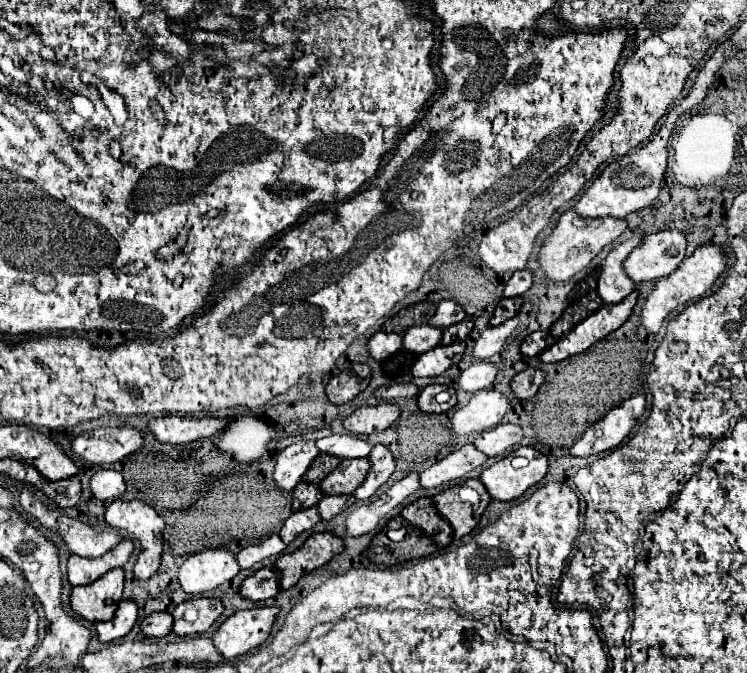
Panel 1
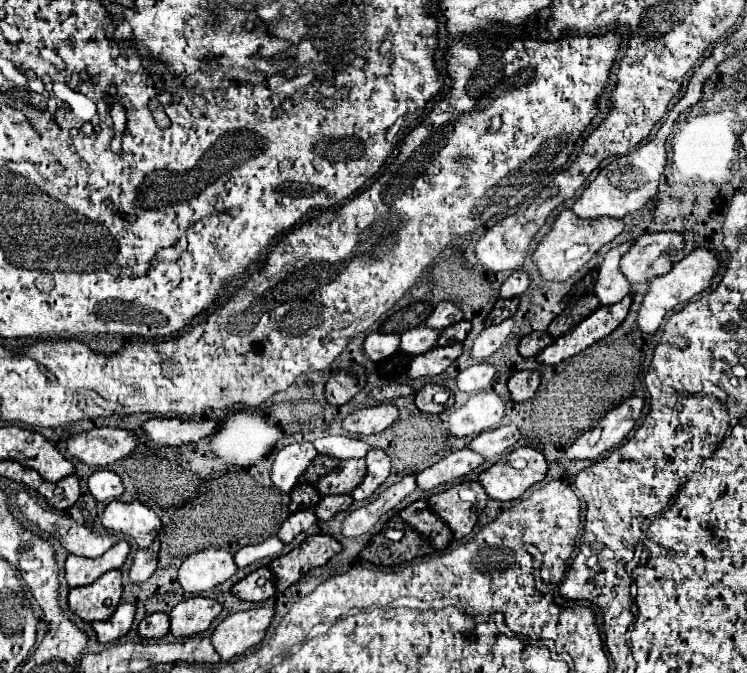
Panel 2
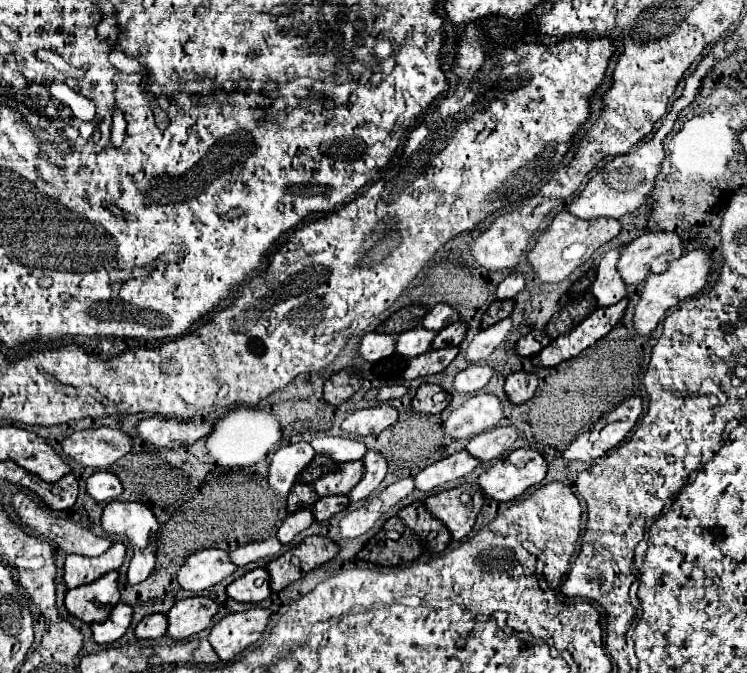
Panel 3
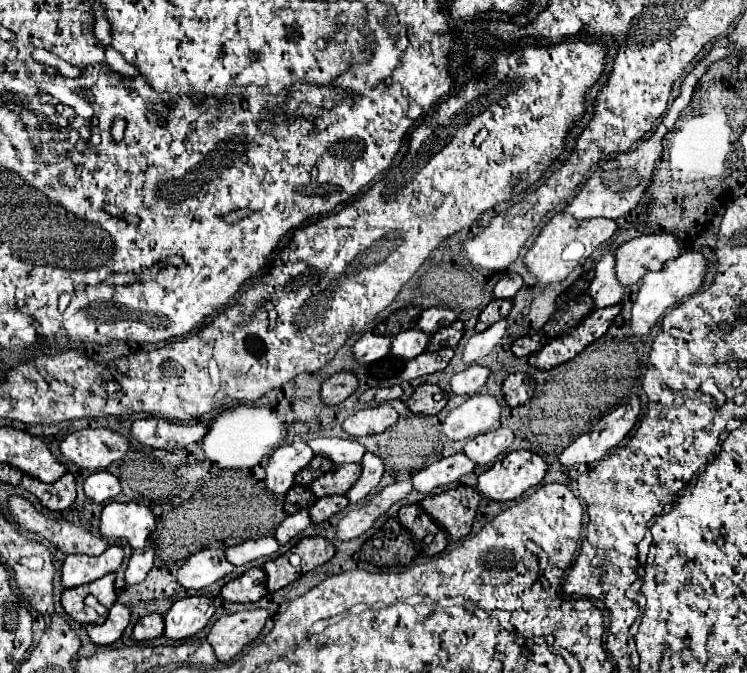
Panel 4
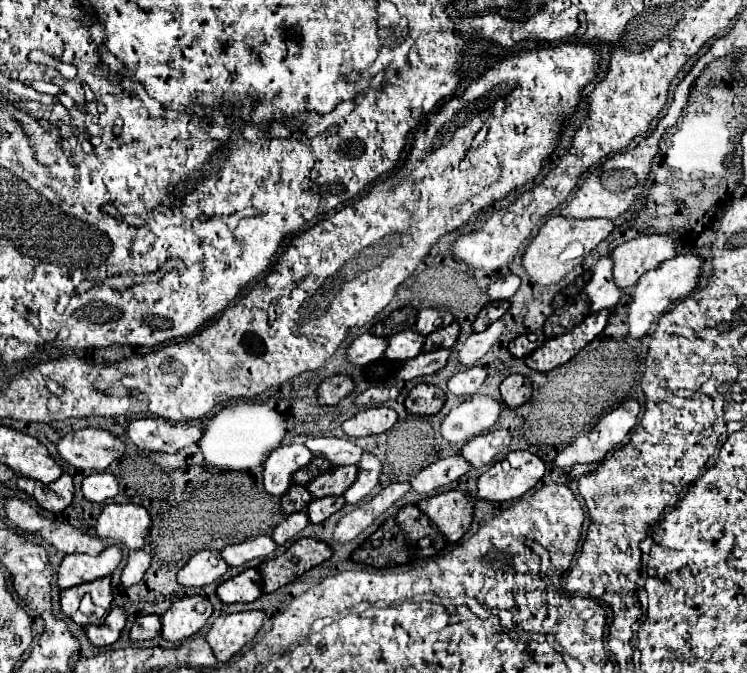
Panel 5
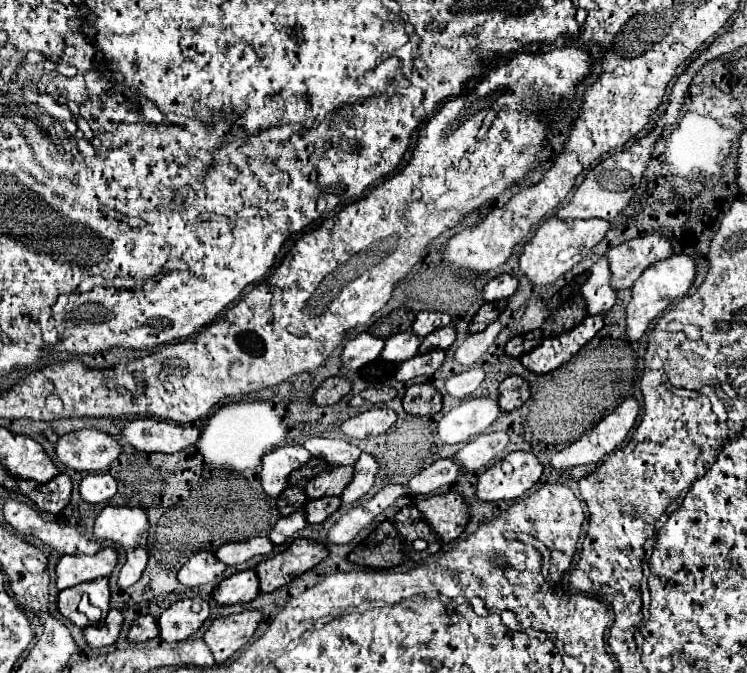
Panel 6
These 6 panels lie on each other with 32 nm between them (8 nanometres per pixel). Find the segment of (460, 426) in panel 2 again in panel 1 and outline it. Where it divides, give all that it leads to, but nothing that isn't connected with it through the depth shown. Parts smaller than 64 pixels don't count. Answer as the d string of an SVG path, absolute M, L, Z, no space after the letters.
M480 390L470 398L466 406L462 406L450 416L450 428L458 436L492 430L500 424L508 408L510 408L510 402L500 392Z

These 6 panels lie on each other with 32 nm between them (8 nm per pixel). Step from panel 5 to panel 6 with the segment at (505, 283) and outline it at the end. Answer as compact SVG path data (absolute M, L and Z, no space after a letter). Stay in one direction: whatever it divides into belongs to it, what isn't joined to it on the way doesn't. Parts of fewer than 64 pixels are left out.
M500 274L496 278L492 278L484 290L482 290L482 296L486 302L494 302L494 300L504 300L508 296L512 296L518 288L518 280L510 274Z

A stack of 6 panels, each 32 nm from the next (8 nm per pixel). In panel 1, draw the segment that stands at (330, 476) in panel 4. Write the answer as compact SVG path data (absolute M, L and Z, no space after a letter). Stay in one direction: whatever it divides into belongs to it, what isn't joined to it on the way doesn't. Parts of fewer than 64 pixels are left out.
M344 460L334 472L330 472L322 482L320 490L324 494L352 494L368 474L368 460Z

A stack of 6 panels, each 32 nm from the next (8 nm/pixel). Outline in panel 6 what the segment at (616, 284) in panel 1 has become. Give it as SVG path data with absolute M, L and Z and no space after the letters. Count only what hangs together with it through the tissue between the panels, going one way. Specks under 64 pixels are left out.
M600 258L590 268L590 276L580 288L580 294L586 302L586 310L590 316L606 314L616 302L616 292L610 288L608 278L610 278L608 262L606 262L606 258Z

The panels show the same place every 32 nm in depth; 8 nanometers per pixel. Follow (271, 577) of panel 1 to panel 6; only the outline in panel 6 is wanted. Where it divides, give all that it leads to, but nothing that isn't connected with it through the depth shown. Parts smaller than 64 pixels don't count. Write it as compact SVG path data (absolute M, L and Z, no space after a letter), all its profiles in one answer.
M254 570L236 572L224 578L214 590L216 604L240 604L250 602L256 596L258 596L258 578Z

